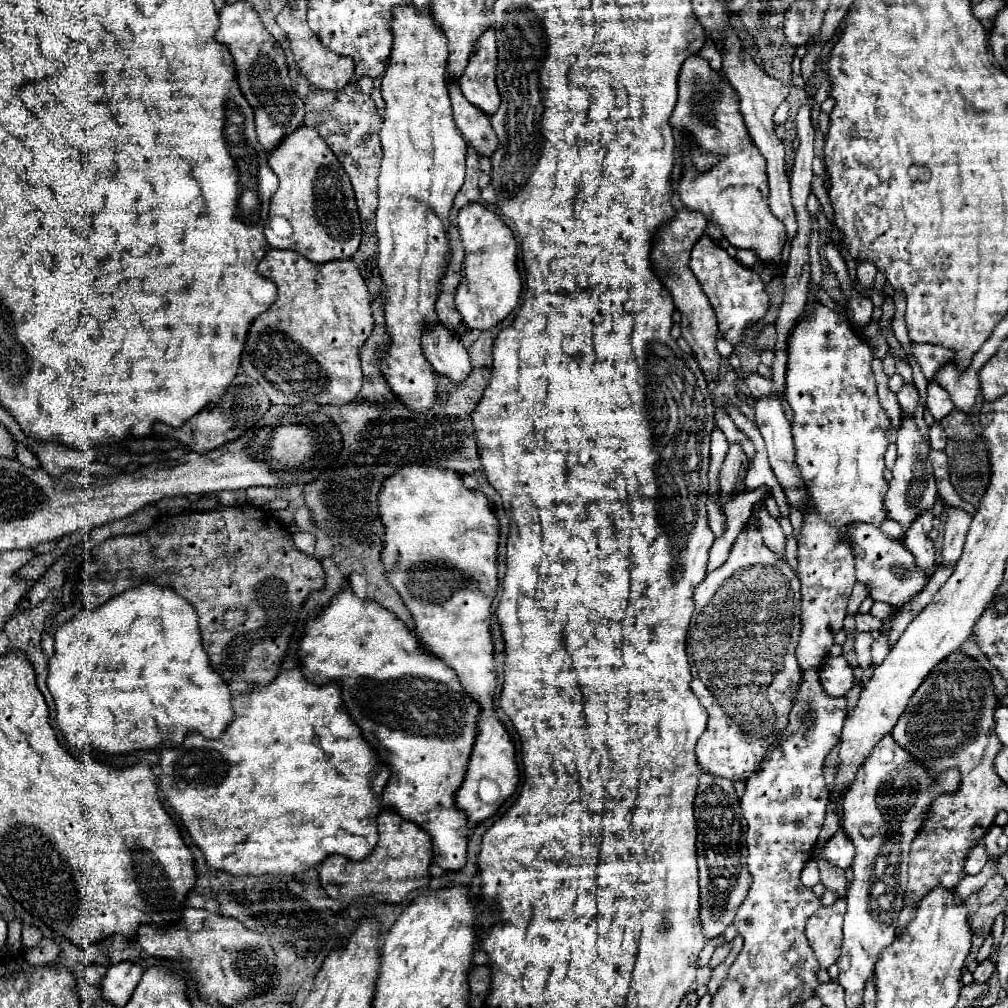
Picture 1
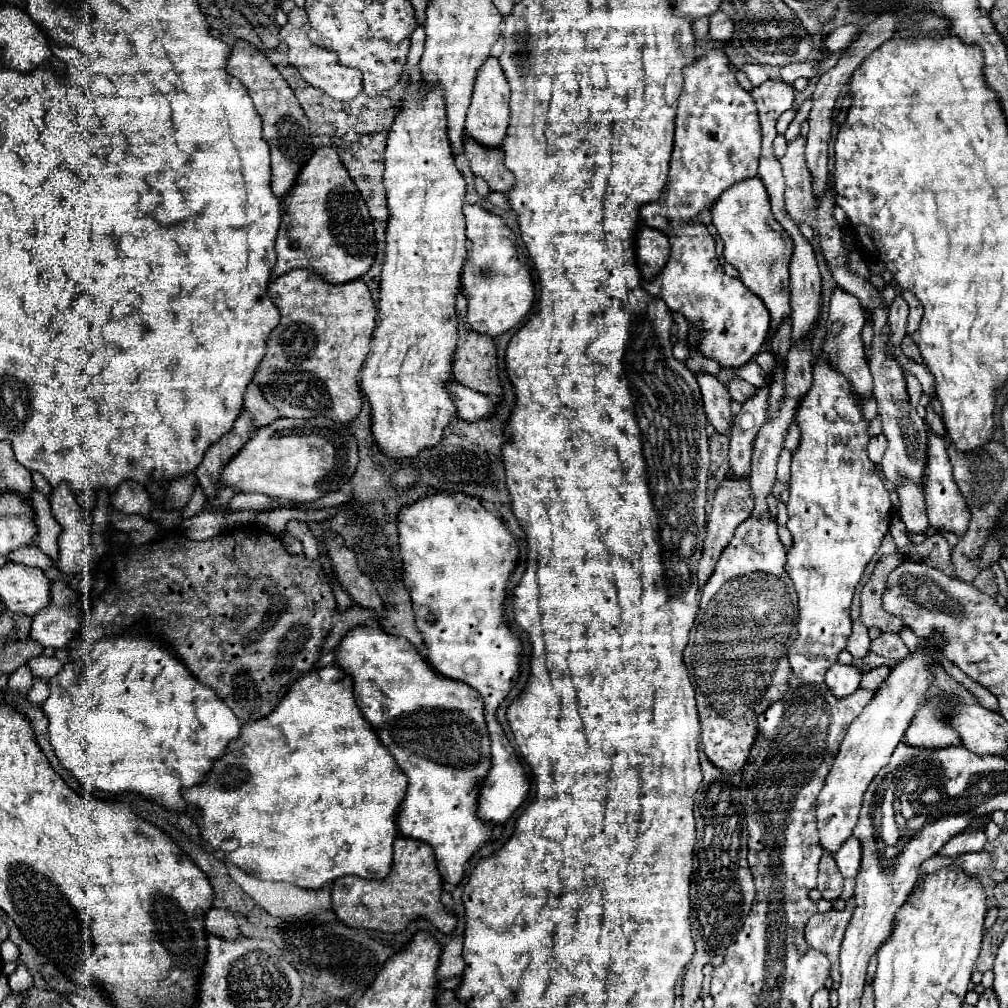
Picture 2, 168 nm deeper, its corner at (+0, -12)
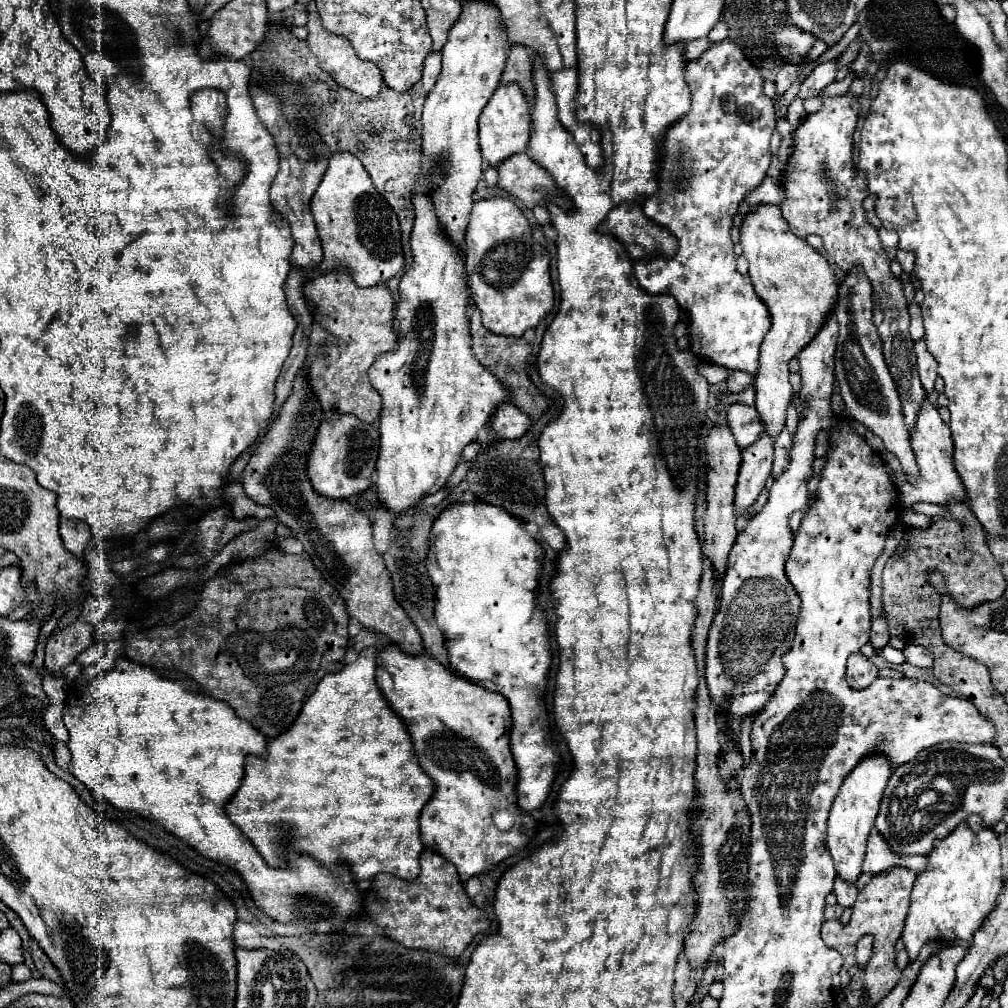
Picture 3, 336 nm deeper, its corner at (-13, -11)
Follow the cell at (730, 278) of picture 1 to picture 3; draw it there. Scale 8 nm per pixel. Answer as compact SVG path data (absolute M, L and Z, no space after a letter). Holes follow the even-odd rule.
M723 39L719 43L711 43L711 47L707 51L701 53L699 59L695 61L689 61L685 65L685 79L687 79L687 85L691 89L691 109L687 113L687 117L681 117L679 121L675 121L675 125L671 125L671 129L667 131L667 137L663 141L663 161L659 161L659 169L661 169L661 177L659 177L659 193L655 193L655 197L647 197L643 199L643 213L659 223L659 227L665 227L671 235L677 237L679 241L679 249L673 257L665 257L665 255L647 255L647 257L641 257L641 259L635 259L633 261L633 273L639 281L639 285L649 291L649 293L663 293L663 295L671 295L675 297L675 301L679 303L679 307L689 315L689 337L691 337L691 351L699 357L699 359L705 359L709 363L715 363L719 367L727 367L727 369L739 369L739 371L747 371L751 375L757 373L757 365L759 365L759 347L761 347L761 341L763 337L767 335L769 327L771 327L771 317L769 317L769 311L765 309L763 301L755 295L753 291L753 285L751 285L751 279L749 275L741 275L737 271L737 257L733 253L733 241L731 241L731 227L733 227L733 217L737 215L737 209L739 205L745 201L747 193L753 191L755 187L761 185L761 181L765 179L767 175L767 169L769 169L769 163L771 163L771 147L769 147L769 141L771 141L771 133L775 129L775 111L773 111L773 101L769 97L765 97L763 93L763 79L759 75L759 71L743 57L743 51L729 39Z

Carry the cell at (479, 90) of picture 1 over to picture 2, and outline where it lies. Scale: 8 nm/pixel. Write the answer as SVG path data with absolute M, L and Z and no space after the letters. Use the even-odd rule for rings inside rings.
M490 56L484 62L484 66L478 70L474 90L472 90L472 104L470 104L468 116L466 116L466 132L476 142L480 142L484 146L490 146L490 148L502 144L502 140L506 136L508 120L510 120L508 98L510 98L510 88L508 88L508 82L504 78L504 72L502 72L498 60L494 56Z

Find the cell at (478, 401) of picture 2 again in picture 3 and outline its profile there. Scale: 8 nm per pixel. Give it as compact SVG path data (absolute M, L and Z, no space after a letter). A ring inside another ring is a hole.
M507 403L495 411L495 417L491 419L491 429L505 439L519 439L527 433L531 423L533 421L523 411L519 411L513 403Z

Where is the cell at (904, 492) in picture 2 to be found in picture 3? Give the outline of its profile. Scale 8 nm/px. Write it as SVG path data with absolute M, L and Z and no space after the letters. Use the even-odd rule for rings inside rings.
M855 265L855 269L851 269L851 273L845 275L845 281L839 289L839 301L835 305L835 317L839 323L835 377L837 377L837 385L845 401L849 417L865 425L871 433L875 433L885 443L887 451L897 455L911 485L915 485L919 479L919 467L911 451L909 433L903 421L903 409L901 409L901 401L897 395L897 387L883 359L883 349L881 349L881 339L877 335L877 327L871 321L871 315L873 315L871 293L873 289L871 289L871 283L867 281L867 275L863 273L863 269L859 269L859 265Z

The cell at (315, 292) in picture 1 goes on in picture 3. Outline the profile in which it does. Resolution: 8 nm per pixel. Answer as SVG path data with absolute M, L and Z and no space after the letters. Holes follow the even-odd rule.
M333 271L325 273L321 277L315 277L313 281L307 281L303 287L303 293L309 301L315 301L315 315L313 315L313 329L309 335L309 351L307 361L311 361L311 387L315 395L319 397L319 403L323 407L323 413L327 419L339 419L345 413L351 413L359 417L361 421L373 423L379 419L379 413L383 409L383 401L379 393L373 389L373 385L367 379L369 367L375 363L375 359L383 353L389 353L397 345L397 331L393 327L393 311L395 301L385 285L375 287L357 287L355 281L351 281L351 275L345 271Z

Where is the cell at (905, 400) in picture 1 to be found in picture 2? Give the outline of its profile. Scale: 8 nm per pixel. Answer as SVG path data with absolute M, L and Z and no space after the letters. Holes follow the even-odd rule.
M906 376L906 390L908 390L908 396L910 396L910 404L916 408L918 400L920 400L920 394L922 394L920 382L914 376Z

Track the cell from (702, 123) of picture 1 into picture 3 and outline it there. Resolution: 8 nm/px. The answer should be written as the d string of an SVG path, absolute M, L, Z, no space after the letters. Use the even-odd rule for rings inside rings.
M761 205L757 211L745 217L741 225L741 247L749 261L749 277L753 281L755 293L767 305L771 315L771 329L761 343L759 371L755 377L755 407L759 409L765 433L759 441L743 451L743 461L739 467L737 487L735 487L735 517L745 521L751 513L751 505L757 501L761 489L773 467L773 443L785 425L787 405L793 395L789 385L789 361L811 343L815 333L827 321L827 313L833 311L839 297L839 281L829 265L829 261L807 245L805 239L795 237L781 217L779 207Z

